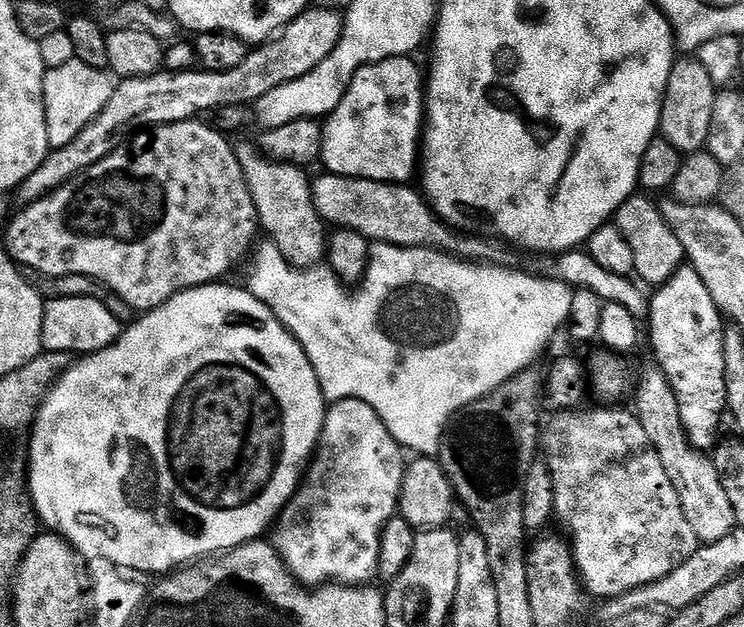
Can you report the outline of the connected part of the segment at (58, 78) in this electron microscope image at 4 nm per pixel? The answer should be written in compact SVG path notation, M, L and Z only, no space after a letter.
M79 58L57 68L47 69L44 73L44 105L49 149L62 148L74 142L84 127L94 124L106 102L110 102L116 85L117 81L105 69L90 66Z

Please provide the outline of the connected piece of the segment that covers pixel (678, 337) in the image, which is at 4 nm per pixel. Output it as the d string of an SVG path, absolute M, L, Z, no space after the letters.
M682 266L667 283L661 285L649 299L650 338L654 346L655 359L667 375L679 402L681 427L691 445L698 451L709 451L718 434L722 414L727 411L725 386L725 342L726 331L723 317L715 304L715 295L706 288L703 275L691 266Z

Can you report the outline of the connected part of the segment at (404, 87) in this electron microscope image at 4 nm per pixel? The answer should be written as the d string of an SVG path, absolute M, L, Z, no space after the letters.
M391 56L382 62L374 62L362 66L352 76L352 80L348 83L346 94L338 106L329 112L326 119L323 121L323 136L321 138L321 152L319 163L324 163L322 166L324 172L333 172L339 176L349 176L350 178L366 178L374 182L386 182L387 184L408 184L411 181L411 176L418 172L418 157L422 152L422 133L426 127L426 80L422 75L422 68L415 64L415 59L412 56Z

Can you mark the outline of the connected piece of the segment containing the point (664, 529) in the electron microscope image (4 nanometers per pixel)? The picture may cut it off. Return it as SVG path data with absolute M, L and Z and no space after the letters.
M600 406L604 408L592 408L589 412L583 410L561 411L555 413L551 417L549 424L543 429L542 436L552 436L552 438L564 438L566 446L558 446L558 448L566 448L566 458L558 460L558 454L554 454L554 448L548 448L552 442L542 442L546 449L547 464L552 471L552 488L554 490L554 504L558 512L558 516L562 523L572 531L570 535L570 547L572 550L572 558L576 562L576 570L582 581L583 587L592 596L600 596L599 598L611 598L613 596L621 596L624 592L628 592L631 588L640 588L643 584L649 584L655 580L661 580L666 574L670 574L678 566L682 566L682 562L688 557L688 552L692 555L696 552L692 549L692 544L696 539L692 536L694 528L688 528L691 522L684 523L683 504L680 501L679 490L675 488L674 482L670 480L667 474L667 467L662 464L654 446L647 437L646 431L643 429L642 422L639 421L635 411L628 410L623 412L622 409L616 408L620 406Z

